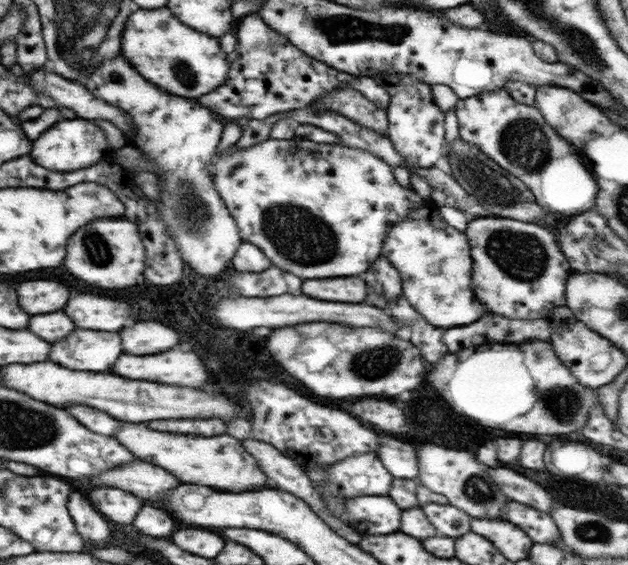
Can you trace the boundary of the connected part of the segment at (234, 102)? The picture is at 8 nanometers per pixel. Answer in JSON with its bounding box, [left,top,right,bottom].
[197,16,391,121]

